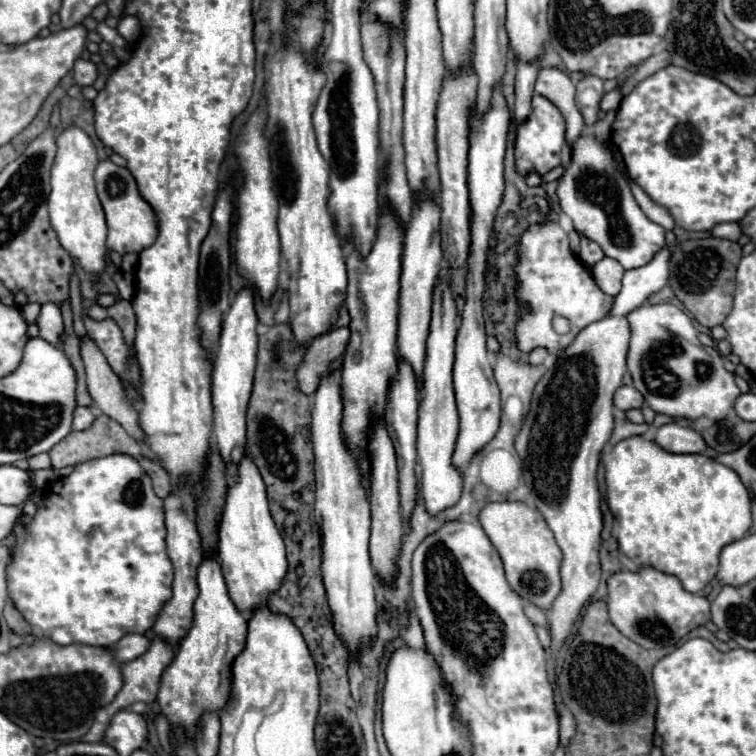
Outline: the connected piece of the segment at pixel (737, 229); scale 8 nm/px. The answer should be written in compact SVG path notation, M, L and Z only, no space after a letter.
M727 222L727 224L717 224L711 230L713 236L717 238L727 238L727 240L737 240L743 232L741 232L741 224L739 222Z

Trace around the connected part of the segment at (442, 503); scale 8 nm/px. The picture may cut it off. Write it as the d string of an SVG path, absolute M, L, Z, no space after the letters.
M439 282L433 290L433 318L427 338L427 358L423 370L423 390L419 406L419 432L417 432L417 458L421 464L421 498L425 510L437 516L445 508L455 506L461 496L463 478L451 464L457 432L459 414L453 394L453 352L457 336L457 308L447 282Z

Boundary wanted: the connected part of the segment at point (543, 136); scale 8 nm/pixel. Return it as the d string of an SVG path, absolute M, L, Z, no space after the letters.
M533 96L533 114L517 128L515 142L515 160L517 170L525 176L527 170L535 170L539 174L547 174L551 168L561 164L561 150L565 146L565 122L559 110L543 96Z

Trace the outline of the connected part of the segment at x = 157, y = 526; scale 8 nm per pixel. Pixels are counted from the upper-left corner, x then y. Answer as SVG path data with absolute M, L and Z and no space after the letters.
M113 454L97 460L89 460L83 464L77 464L69 476L63 476L47 486L47 490L41 496L41 504L37 506L37 514L31 518L31 522L23 528L21 534L15 538L13 546L13 556L11 562L7 564L7 592L9 598L13 600L15 608L23 614L23 618L31 624L33 632L37 630L39 636L51 638L59 646L69 646L69 644L85 644L85 646L99 646L99 648L109 648L123 634L145 634L153 624L155 624L155 614L163 608L163 602L171 598L171 582L173 582L173 566L167 556L165 548L165 510L163 510L163 500L153 492L151 480L141 468L141 464L127 456L127 454Z

